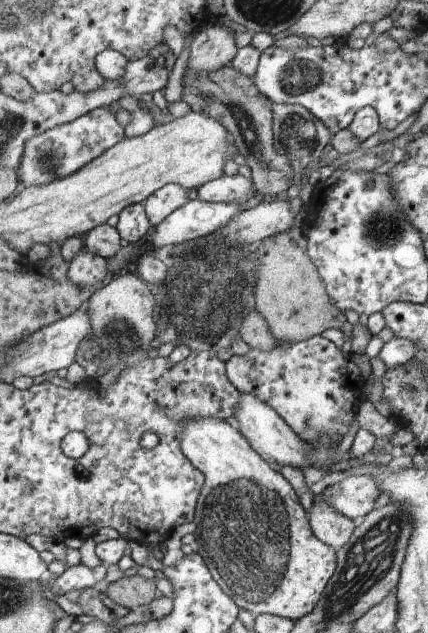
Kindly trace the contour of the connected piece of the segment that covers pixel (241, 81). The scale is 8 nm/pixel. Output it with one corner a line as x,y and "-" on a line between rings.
233,65
224,66
207,75
194,75
188,72
184,77
184,101
194,111
204,113
226,125
234,136
239,154
251,170
256,182
256,190
264,198
282,197
296,181
297,175
286,154
280,154
275,146
273,107
270,100
257,87
255,78
238,72

